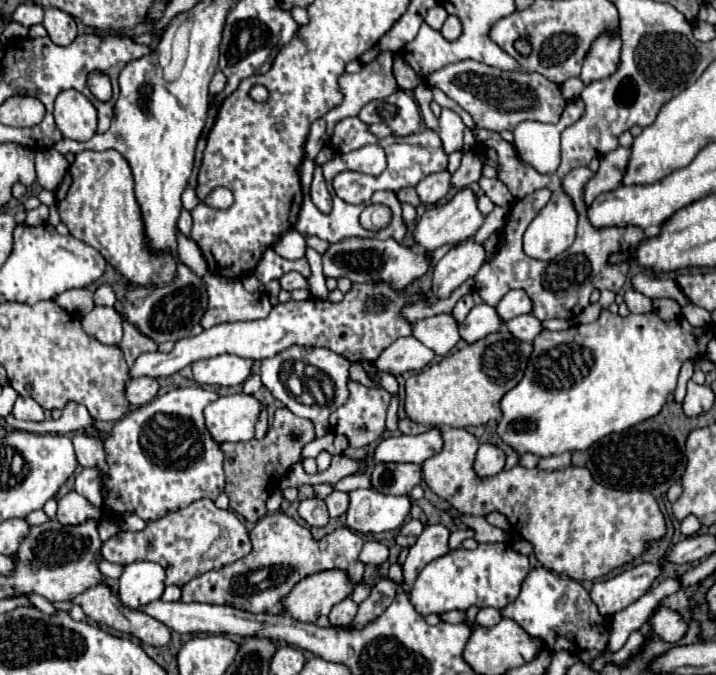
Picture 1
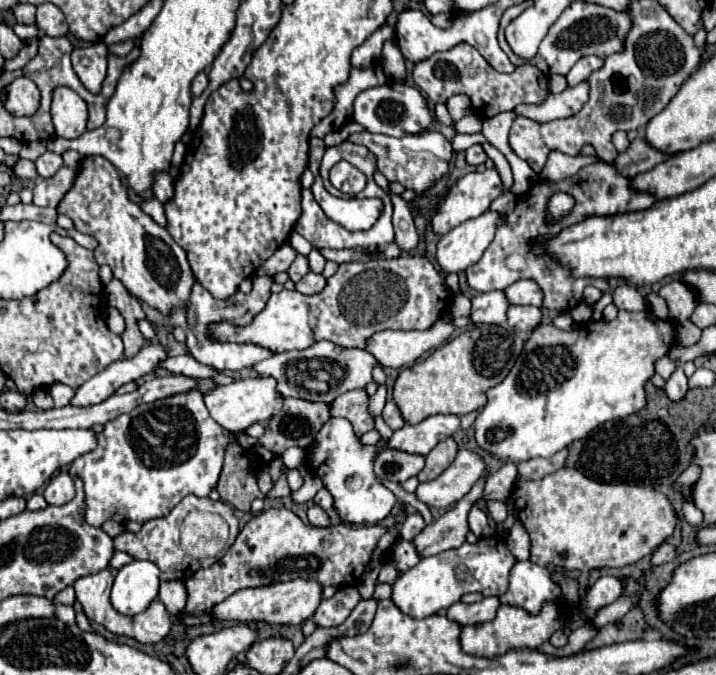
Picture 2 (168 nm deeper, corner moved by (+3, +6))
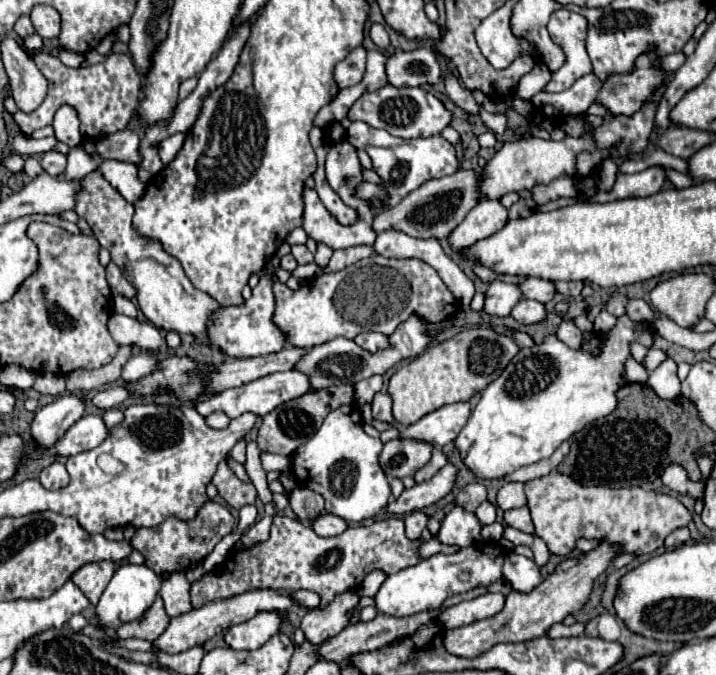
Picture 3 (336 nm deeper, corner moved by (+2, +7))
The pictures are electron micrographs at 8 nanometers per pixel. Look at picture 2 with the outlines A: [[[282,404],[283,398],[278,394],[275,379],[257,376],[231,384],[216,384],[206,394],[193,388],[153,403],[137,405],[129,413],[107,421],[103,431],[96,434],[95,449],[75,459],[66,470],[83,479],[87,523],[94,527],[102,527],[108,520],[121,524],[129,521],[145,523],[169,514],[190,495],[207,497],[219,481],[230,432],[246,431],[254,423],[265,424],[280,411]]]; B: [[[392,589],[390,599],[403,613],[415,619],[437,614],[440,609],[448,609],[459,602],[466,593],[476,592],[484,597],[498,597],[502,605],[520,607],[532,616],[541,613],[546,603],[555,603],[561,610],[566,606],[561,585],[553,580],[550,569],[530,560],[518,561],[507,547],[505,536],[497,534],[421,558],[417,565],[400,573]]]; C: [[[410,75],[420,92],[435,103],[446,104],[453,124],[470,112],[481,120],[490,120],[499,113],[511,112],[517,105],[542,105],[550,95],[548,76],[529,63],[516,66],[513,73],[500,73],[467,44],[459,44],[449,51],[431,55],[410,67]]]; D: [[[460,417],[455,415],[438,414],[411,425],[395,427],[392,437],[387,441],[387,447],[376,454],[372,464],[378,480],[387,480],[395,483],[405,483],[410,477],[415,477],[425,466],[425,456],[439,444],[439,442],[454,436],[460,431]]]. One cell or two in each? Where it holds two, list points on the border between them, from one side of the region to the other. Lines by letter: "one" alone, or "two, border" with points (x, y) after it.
A: two, border (204, 394), (203, 401), (209, 415), (230, 431)
B: two, border (517, 559), (510, 569), (508, 587), (498, 597)
C: two, border (445, 103), (455, 94), (463, 94), (470, 103), (472, 111)
D: two, border (387, 446), (405, 452), (420, 454), (424, 458)

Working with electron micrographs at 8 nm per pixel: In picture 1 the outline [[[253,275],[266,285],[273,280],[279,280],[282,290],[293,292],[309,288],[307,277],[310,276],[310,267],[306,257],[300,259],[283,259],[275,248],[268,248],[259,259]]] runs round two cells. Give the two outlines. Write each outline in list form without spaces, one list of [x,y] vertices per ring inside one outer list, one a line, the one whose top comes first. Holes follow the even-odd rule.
[[[268,248],[266,252],[263,252],[262,259],[259,259],[258,266],[256,266],[253,275],[258,280],[266,285],[266,283],[273,280],[280,280],[280,277],[290,271],[296,271],[298,274],[302,274],[304,278],[310,276],[310,267],[306,257],[300,259],[283,259],[275,248]]]
[[[290,271],[280,277],[280,285],[282,290],[293,292],[299,289],[309,288],[307,278],[304,278],[302,274],[298,274],[296,271]]]

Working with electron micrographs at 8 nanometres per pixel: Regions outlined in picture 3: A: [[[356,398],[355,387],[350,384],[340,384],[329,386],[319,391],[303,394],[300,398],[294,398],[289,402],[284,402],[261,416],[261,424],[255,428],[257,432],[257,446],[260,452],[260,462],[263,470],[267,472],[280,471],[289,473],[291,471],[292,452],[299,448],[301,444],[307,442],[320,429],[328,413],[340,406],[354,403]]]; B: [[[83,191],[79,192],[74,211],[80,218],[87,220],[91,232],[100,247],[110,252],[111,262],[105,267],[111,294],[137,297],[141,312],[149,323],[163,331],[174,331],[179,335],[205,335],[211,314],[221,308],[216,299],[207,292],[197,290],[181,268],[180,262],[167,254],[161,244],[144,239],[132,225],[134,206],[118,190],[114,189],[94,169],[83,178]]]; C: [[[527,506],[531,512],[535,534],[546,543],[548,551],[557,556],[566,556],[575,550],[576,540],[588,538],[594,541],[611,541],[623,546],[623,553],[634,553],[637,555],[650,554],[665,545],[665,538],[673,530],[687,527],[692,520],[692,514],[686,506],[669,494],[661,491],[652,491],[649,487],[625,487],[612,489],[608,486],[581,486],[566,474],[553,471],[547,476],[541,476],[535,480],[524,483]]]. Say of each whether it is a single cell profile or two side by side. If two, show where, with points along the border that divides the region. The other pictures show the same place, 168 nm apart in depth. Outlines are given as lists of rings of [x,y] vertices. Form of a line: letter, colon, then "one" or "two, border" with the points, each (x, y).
A: two, border (262, 451), (285, 454), (290, 457)
B: two, border (111, 262), (133, 286), (137, 296)
C: one

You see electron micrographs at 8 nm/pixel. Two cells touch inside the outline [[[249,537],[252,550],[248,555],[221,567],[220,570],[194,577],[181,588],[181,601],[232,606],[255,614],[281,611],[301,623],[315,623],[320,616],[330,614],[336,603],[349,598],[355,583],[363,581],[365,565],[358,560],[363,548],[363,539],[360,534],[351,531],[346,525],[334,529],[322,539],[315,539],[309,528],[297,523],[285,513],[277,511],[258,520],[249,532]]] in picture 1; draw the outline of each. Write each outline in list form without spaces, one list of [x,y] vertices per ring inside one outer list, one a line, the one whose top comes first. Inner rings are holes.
[[[277,511],[258,520],[249,537],[252,550],[248,555],[220,570],[194,577],[181,588],[181,601],[232,606],[255,614],[274,613],[280,611],[281,600],[292,588],[314,573],[338,569],[347,572],[352,584],[363,581],[365,565],[358,560],[363,539],[346,525],[334,529],[322,539],[315,539],[309,528]]]
[[[332,569],[307,576],[281,600],[280,611],[301,623],[315,623],[354,590],[346,571]]]

